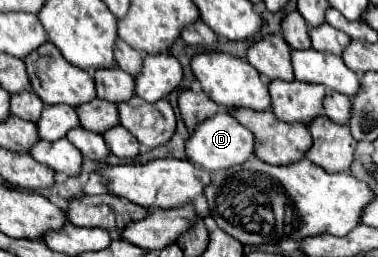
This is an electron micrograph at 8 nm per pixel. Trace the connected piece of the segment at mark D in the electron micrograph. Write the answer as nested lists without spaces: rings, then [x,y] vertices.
[[[219,110],[215,116],[201,120],[201,124],[197,124],[193,134],[185,142],[185,152],[193,164],[201,166],[203,170],[215,172],[215,170],[237,166],[249,160],[251,156],[255,156],[253,144],[255,144],[253,134],[243,124],[239,124],[233,116],[229,116],[225,110]]]

